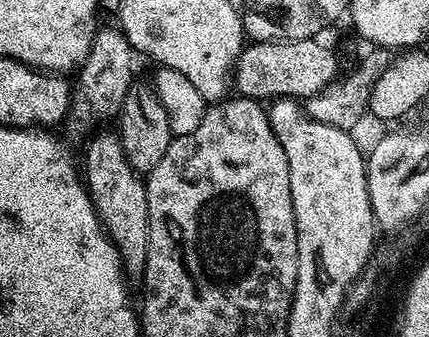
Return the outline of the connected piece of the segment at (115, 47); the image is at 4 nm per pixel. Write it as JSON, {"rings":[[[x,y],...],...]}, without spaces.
{"rings":[[[114,25],[105,26],[96,29],[95,43],[91,46],[89,56],[77,71],[79,79],[74,79],[73,82],[69,114],[72,119],[75,117],[79,121],[81,129],[88,129],[87,131],[103,124],[98,124],[98,122],[103,122],[106,118],[114,119],[118,115],[132,82],[136,81],[137,78],[137,74],[135,74],[135,61],[137,61],[135,49]]]}

